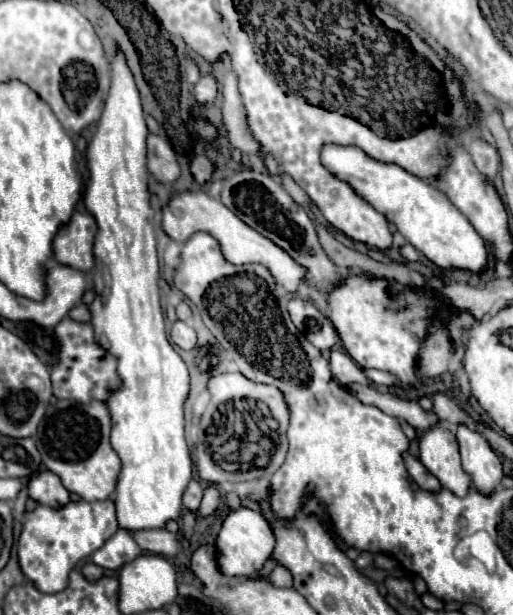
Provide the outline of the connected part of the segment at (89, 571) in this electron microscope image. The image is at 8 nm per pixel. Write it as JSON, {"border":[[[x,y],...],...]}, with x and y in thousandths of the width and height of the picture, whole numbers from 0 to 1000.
{"border":[[[168,915],[168,919],[160,919],[156,932],[160,932],[172,945],[191,945],[191,941],[203,938],[203,925],[199,925],[199,922],[187,922],[183,915]]]}

